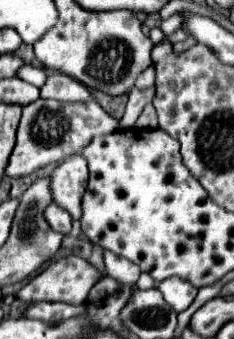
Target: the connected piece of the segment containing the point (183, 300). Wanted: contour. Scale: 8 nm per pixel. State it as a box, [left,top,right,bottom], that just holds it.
[157,278,197,312]

